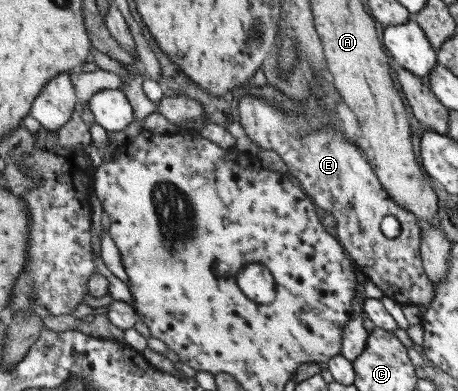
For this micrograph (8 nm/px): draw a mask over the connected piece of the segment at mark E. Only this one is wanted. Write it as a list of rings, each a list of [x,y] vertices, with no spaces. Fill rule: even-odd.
[[[253,94],[241,95],[237,102],[236,113],[238,115],[237,124],[248,135],[248,138],[259,149],[274,150],[287,166],[288,174],[298,180],[305,195],[315,203],[315,206],[330,212],[334,217],[336,221],[332,230],[334,238],[342,246],[344,253],[353,261],[355,269],[396,304],[426,308],[433,299],[433,284],[426,278],[421,264],[418,220],[411,212],[399,207],[399,204],[388,196],[367,160],[360,155],[357,146],[342,133],[340,124],[336,120],[329,120],[321,129],[312,130],[304,116],[294,114],[294,112],[290,112],[290,114],[282,112],[272,106],[270,102]],[[384,216],[394,216],[398,220],[400,230],[396,238],[386,238],[380,231],[380,220]]]

